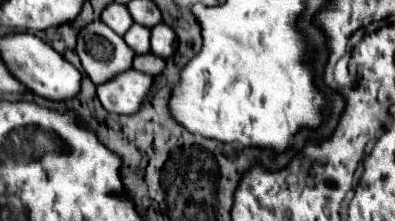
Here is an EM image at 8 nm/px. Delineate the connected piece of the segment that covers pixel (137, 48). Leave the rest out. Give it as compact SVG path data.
M133 24L129 32L125 32L123 40L135 54L147 54L149 52L149 28Z

